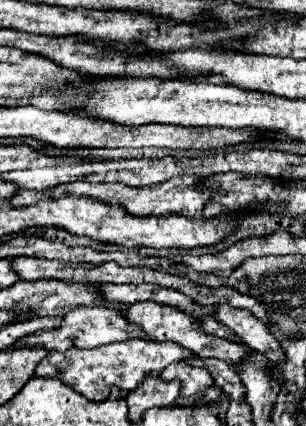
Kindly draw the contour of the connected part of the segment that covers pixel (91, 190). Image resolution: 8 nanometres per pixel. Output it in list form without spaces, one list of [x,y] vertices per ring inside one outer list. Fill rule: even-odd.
[[[180,175],[174,179],[168,179],[160,185],[148,185],[148,187],[128,187],[122,183],[89,183],[78,180],[69,184],[54,187],[50,191],[44,191],[42,197],[60,197],[60,195],[84,195],[100,199],[104,203],[120,203],[124,209],[136,217],[150,217],[150,215],[164,215],[164,213],[178,213],[184,217],[194,217],[204,209],[204,205],[210,201],[210,191],[196,191],[196,175]]]

